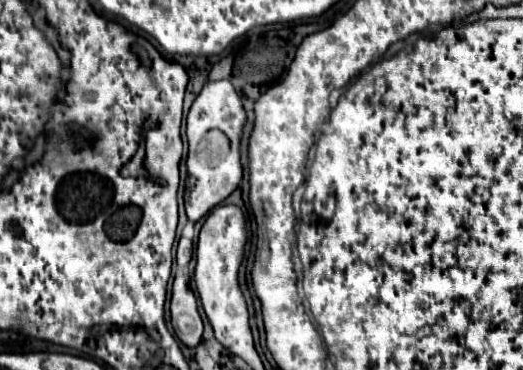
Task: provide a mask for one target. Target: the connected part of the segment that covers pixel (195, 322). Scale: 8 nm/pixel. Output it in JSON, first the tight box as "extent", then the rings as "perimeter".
{"extent":[170,254,204,348],"perimeter":[[[176,254],[176,276],[172,286],[170,302],[171,323],[176,336],[190,348],[198,346],[204,325],[198,312],[196,296],[188,286],[188,262],[192,254]]]}

